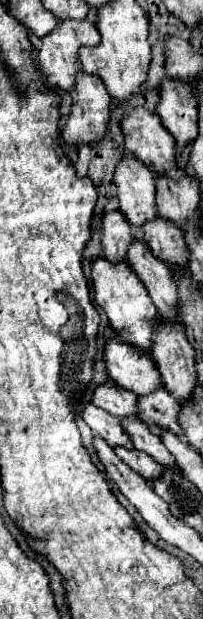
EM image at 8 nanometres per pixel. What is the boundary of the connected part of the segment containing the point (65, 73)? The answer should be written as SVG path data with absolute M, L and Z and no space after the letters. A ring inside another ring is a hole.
M60 21L56 31L52 31L52 35L46 35L42 39L42 49L38 53L48 85L64 89L64 91L74 91L76 71L78 71L78 61L80 61L78 51L80 47L96 47L98 43L100 43L100 33L88 21Z

